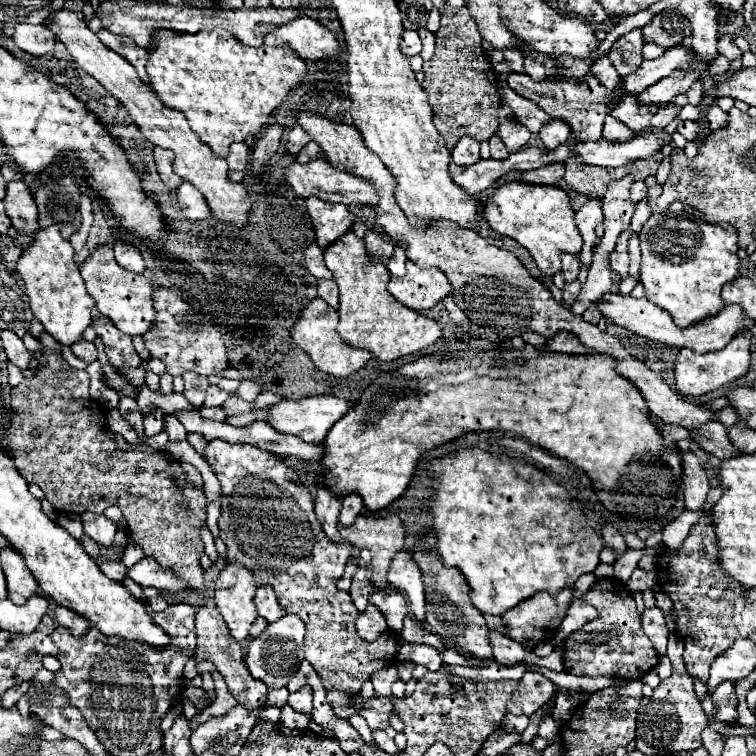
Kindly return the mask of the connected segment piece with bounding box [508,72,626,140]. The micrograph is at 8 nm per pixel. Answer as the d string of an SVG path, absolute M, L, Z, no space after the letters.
M510 72L508 74L508 86L524 96L524 98L530 98L534 100L542 110L546 110L552 118L560 118L564 122L568 122L572 126L572 132L578 140L598 140L602 136L602 126L604 126L604 120L606 116L610 114L612 106L616 106L620 102L620 96L624 96L624 78L620 78L620 84L614 88L614 90L606 90L600 80L596 80L596 76L588 74L584 76L582 82L566 82L566 80L554 80L554 82L534 82L526 72L522 74L516 74L516 72Z

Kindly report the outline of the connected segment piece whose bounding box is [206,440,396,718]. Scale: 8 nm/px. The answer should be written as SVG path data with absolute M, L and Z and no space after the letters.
M224 440L208 442L206 456L208 456L208 462L212 464L214 474L222 484L222 496L220 496L222 514L218 520L218 528L220 528L220 538L226 544L226 560L244 564L254 574L258 586L270 584L274 588L276 598L286 612L300 616L300 620L306 624L304 656L322 678L326 696L332 702L332 708L340 718L348 718L356 714L352 706L354 694L360 692L362 684L370 678L372 672L394 664L396 634L388 630L376 642L366 642L358 636L356 620L360 612L356 610L350 594L336 588L336 580L344 574L346 562L352 556L350 544L348 542L334 544L324 534L314 514L314 502L312 502L310 490L300 480L298 472L294 468L288 468L280 456L250 444L230 444Z

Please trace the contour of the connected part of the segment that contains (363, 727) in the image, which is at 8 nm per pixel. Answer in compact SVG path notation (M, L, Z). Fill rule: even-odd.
M354 715L348 719L350 724L359 732L363 740L370 745L374 745L372 731L368 727L365 719L360 715Z

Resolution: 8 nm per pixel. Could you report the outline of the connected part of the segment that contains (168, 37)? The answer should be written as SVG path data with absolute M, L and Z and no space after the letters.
M160 30L152 40L152 48L148 50L150 58L146 62L146 70L150 76L150 86L156 88L156 94L164 100L166 106L184 112L190 122L190 128L212 148L216 156L226 156L228 146L232 142L244 142L250 136L256 136L266 118L286 100L288 92L304 80L306 62L296 56L288 44L284 46L244 46L236 36L222 30L212 32L172 32Z

